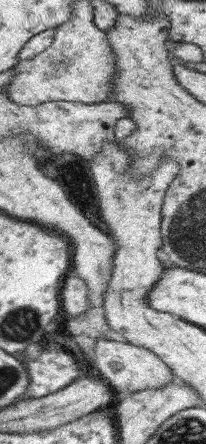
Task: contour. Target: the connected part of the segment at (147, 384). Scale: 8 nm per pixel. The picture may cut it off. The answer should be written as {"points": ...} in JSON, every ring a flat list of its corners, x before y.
{"points":[[99,338,94,343,92,356,94,356,94,360,92,360,91,365,120,396,136,393,139,390,143,392,147,389,157,390,157,388,162,388,173,380,173,374,168,369,168,366,153,352,141,346,128,344,123,340,114,341]]}

